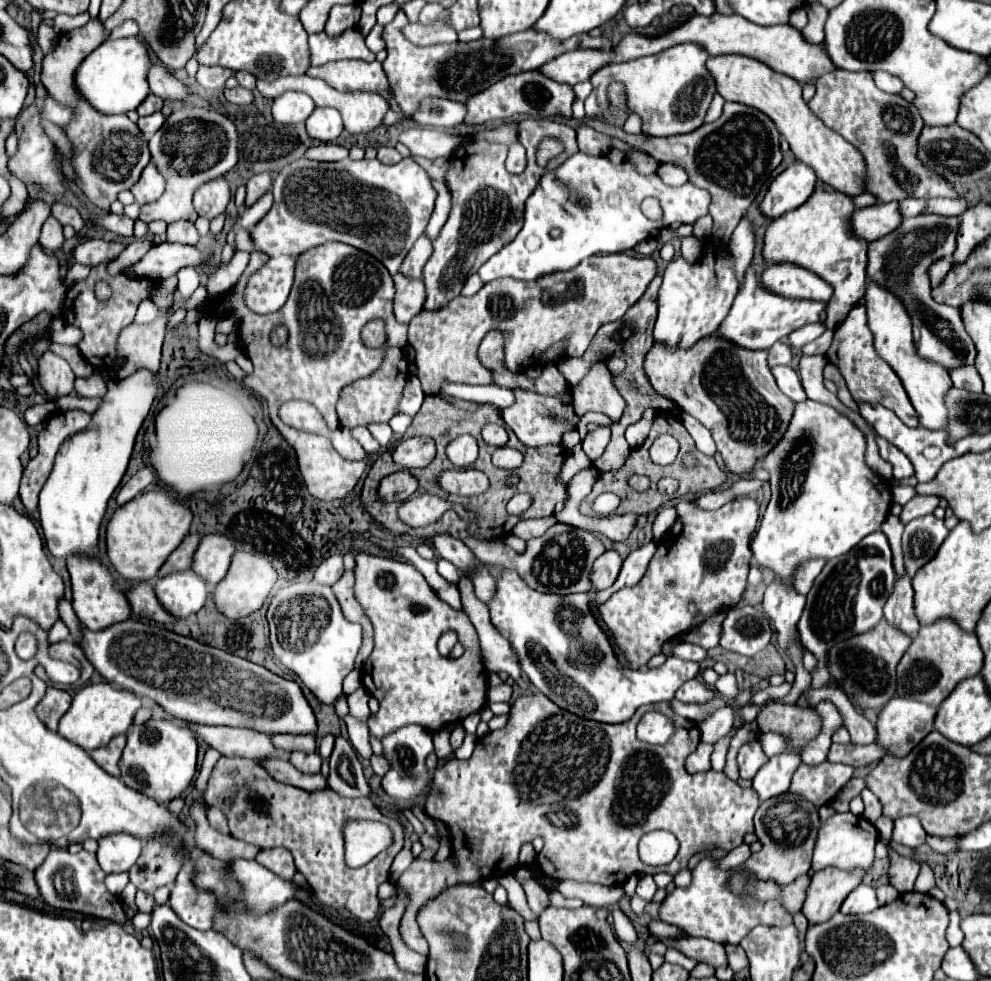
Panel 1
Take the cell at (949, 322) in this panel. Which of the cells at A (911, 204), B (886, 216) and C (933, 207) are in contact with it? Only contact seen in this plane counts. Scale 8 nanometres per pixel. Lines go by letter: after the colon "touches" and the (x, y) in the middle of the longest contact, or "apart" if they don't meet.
A: touches (911, 216)
B: touches (887, 233)
C: touches (939, 215)

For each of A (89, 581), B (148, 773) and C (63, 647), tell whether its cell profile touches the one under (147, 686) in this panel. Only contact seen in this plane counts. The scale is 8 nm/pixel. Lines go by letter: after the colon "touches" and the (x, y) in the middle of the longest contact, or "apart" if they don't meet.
A: touches (108, 626)
B: touches (172, 718)
C: touches (88, 658)

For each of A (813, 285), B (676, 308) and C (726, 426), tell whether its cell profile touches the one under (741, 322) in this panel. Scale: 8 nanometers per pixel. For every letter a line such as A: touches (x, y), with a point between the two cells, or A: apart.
A: touches (787, 297)
B: touches (729, 312)
C: touches (739, 346)

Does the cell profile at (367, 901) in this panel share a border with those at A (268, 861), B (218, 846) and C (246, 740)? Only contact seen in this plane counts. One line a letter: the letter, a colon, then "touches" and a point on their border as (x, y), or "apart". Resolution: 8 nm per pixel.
A: touches (286, 849)
B: touches (244, 840)
C: touches (240, 757)

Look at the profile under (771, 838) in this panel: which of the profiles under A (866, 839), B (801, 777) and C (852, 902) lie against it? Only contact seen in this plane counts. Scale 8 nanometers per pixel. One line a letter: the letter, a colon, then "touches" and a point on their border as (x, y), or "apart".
A: touches (815, 843)
B: touches (803, 797)
C: apart

